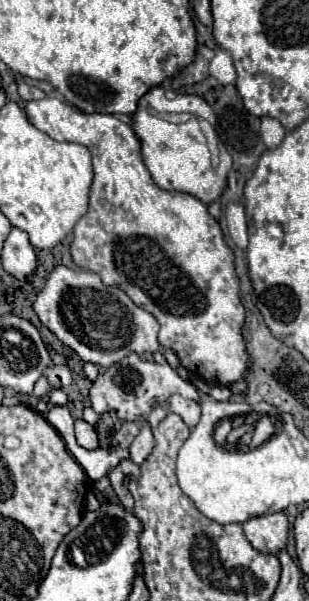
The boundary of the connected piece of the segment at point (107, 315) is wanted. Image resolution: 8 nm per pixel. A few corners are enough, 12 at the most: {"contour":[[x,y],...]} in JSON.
{"contour":[[56,266],[40,322],[84,362],[156,352],[158,322],[88,270]]}

